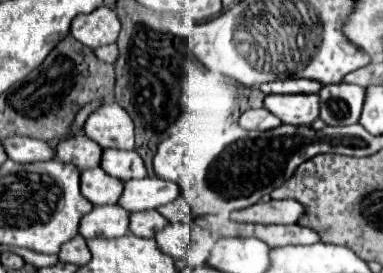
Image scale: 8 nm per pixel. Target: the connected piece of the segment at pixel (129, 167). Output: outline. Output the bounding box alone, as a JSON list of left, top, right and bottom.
[100,149,148,181]

